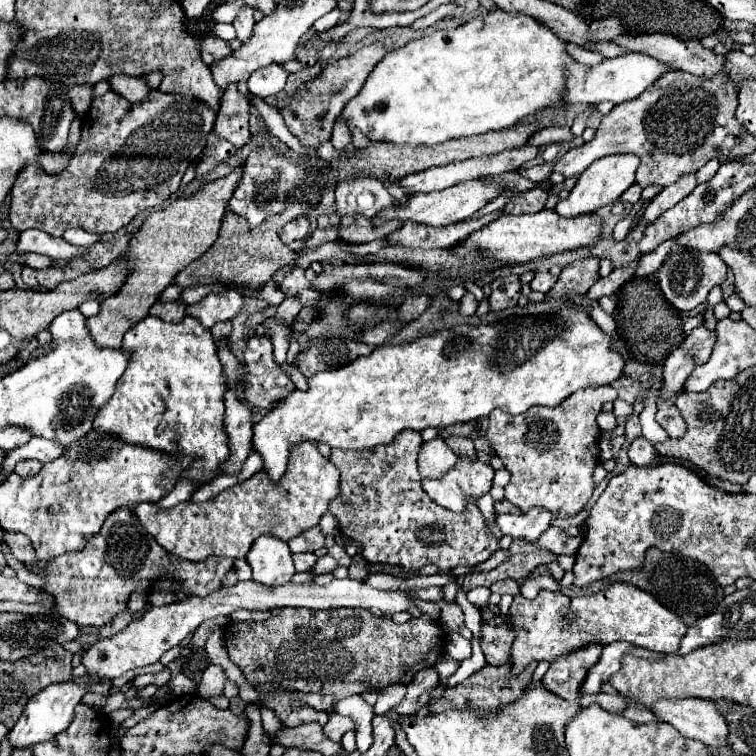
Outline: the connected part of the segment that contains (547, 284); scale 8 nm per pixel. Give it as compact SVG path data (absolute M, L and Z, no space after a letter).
M535 273L533 281L531 281L531 291L541 291L541 293L547 293L553 285L555 285L557 277L553 277L551 273Z

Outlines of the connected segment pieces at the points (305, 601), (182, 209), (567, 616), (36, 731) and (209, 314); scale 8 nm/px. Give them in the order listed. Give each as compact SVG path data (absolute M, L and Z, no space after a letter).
M333 579L329 585L323 585L323 587L317 583L285 583L281 587L263 587L261 583L255 583L255 581L239 581L235 587L223 587L205 599L189 597L181 603L171 603L165 607L151 607L149 611L145 611L143 617L133 619L115 637L99 639L95 645L91 645L83 653L81 663L87 669L87 675L121 677L129 669L157 663L167 649L179 645L203 621L215 619L217 615L231 615L237 609L271 611L277 607L309 607L309 609L361 607L361 609L369 609L373 615L391 617L397 611L407 611L409 605L415 605L415 603L409 599L407 593L377 591L373 587L363 585L361 581L351 581L351 579Z
M237 167L229 177L207 183L199 193L173 201L165 211L153 211L143 223L141 231L131 239L127 259L133 261L133 269L127 275L125 285L117 295L105 297L101 301L101 313L87 319L91 337L99 347L121 347L123 335L131 325L139 323L149 315L149 307L157 301L161 291L175 279L175 275L187 267L191 261L199 259L217 239L221 219L225 215L225 205L229 203L237 183L241 179L241 167Z
M613 583L605 591L575 597L571 601L563 593L553 593L547 589L539 591L533 601L517 595L513 597L507 617L517 635L511 645L513 675L519 675L519 671L535 661L553 663L561 655L583 649L589 643L607 645L613 641L629 641L649 651L675 653L687 631L687 625L673 611L669 611L649 593L627 583Z
M57 683L51 687L45 687L39 695L35 695L35 699L31 699L23 711L23 715L19 717L19 721L15 723L15 727L9 731L9 743L13 749L27 749L33 747L35 743L43 743L53 739L53 735L65 731L75 715L75 707L81 703L81 697L87 693L87 685L79 685L79 683Z
M221 291L221 293L209 293L195 305L187 305L187 315L199 319L205 327L213 327L217 321L231 321L243 305L243 297L235 291Z

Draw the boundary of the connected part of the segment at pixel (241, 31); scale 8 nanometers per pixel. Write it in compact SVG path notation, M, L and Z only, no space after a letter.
M245 7L237 13L235 21L233 21L233 27L237 31L237 39L239 41L247 41L253 33L253 25L255 25L255 19L253 19L253 9Z

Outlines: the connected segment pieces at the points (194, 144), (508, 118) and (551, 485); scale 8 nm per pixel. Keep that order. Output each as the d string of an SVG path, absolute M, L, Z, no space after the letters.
M107 91L105 95L101 97L95 97L93 103L91 103L91 109L85 113L85 119L83 119L83 127L81 127L81 141L79 145L75 147L73 151L73 157L71 161L67 163L67 167L57 173L57 175L47 175L43 169L39 169L37 165L27 165L23 167L23 171L19 173L19 179L15 181L15 187L11 189L11 225L17 229L17 231L25 231L25 229L41 229L53 237L61 237L67 229L71 227L81 227L89 233L115 233L119 231L121 227L129 225L129 221L145 211L145 209L153 209L153 207L159 207L169 195L173 195L177 189L179 189L179 181L183 177L183 173L187 171L189 163L203 151L205 143L207 143L207 133L213 129L213 121L215 121L215 111L211 107L207 107L207 103L199 103L199 99L191 99L191 97L183 97L183 95L171 95L171 93L161 93L161 91L151 91L149 97L141 103L129 103L127 99L123 99L121 95L113 93L113 91Z
M495 9L483 17L475 17L455 29L435 31L433 35L409 41L405 47L387 53L369 73L363 89L347 101L341 111L349 129L359 129L369 141L387 141L395 145L437 145L449 139L479 135L487 131L507 129L519 123L523 117L533 115L549 105L573 105L587 103L597 105L601 101L623 103L639 97L659 75L675 71L663 63L655 63L653 57L641 53L627 53L623 57L605 59L597 67L583 67L567 51L565 41L527 15L511 15Z
M603 385L603 387L581 389L557 407L531 407L531 411L525 411L523 415L507 415L495 409L489 415L489 431L485 437L495 455L499 455L501 461L505 463L505 469L511 473L511 481L505 487L507 501L517 505L523 513L527 513L533 507L543 507L551 511L553 517L577 515L585 507L595 489L591 481L593 469L599 463L599 445L597 445L599 425L595 417L601 413L603 403L615 399L617 399L617 389L613 389L611 385Z

